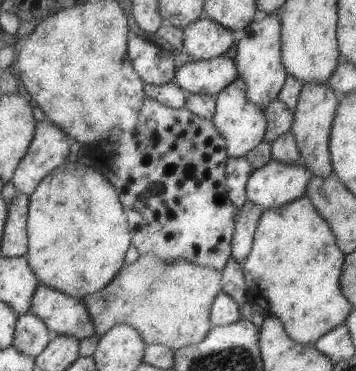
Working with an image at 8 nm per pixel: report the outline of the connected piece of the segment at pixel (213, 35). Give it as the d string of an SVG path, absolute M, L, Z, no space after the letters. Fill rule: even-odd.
M204 16L182 29L183 50L195 61L226 54L235 38L235 33Z

